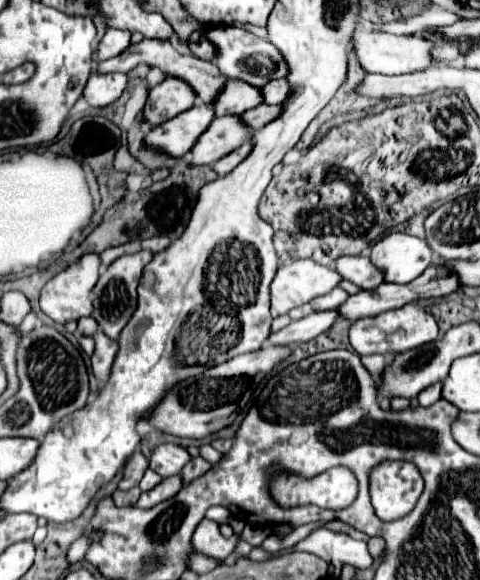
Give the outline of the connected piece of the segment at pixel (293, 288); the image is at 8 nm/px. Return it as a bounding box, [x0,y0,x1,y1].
[270,259,342,317]

